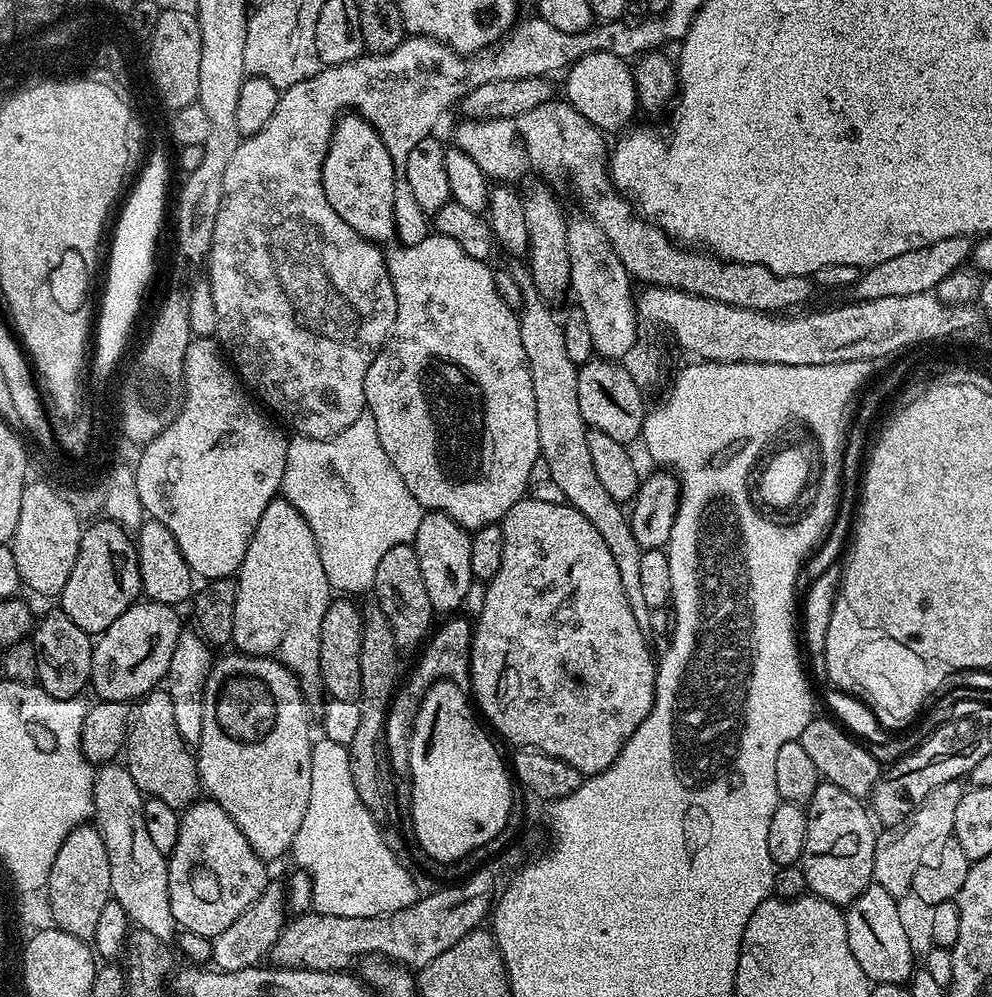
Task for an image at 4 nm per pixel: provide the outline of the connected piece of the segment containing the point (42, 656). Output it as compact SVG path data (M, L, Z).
M53 610L37 619L34 631L30 636L38 658L38 674L36 680L39 688L50 694L55 700L75 700L81 695L83 688L89 687L92 678L92 646L93 637L70 622L65 612Z

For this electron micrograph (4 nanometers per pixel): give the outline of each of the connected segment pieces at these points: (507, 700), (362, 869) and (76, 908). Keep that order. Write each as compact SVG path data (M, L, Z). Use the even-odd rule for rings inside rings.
M525 498L518 501L514 506L510 506L510 510L504 516L502 527L504 529L504 549L502 550L502 566L498 570L498 574L494 574L492 580L487 581L486 602L483 603L483 609L479 617L474 620L474 631L472 634L472 670L470 673L470 692L474 697L474 704L482 713L484 711L483 719L489 725L493 724L510 743L516 744L512 746L519 746L524 750L535 750L538 752L545 752L554 758L558 758L562 762L566 762L570 766L574 766L574 770L578 770L581 777L587 778L590 776L597 776L600 772L610 767L618 758L618 754L623 750L624 744L634 734L634 730L638 730L638 726L642 726L642 722L646 718L646 714L650 714L650 710L654 706L654 694L656 693L656 665L657 661L654 659L654 652L648 649L648 640L644 637L644 632L640 629L640 620L636 617L633 601L626 598L626 590L622 588L622 578L618 576L618 566L614 564L614 557L610 554L609 547L606 542L602 540L602 534L598 534L598 530L594 530L594 526L584 515L572 507L567 502L559 502L555 504L552 500L531 500Z
M317 739L311 754L310 802L290 849L296 866L311 876L315 911L336 917L364 917L364 880L376 880L376 848L386 838L378 824L358 797L347 747Z
M81 826L70 833L63 843L63 851L59 851L58 858L50 870L50 910L55 927L61 928L66 934L85 942L91 941L95 928L98 926L98 917L106 907L106 902L113 899L110 882L110 861L107 858L107 846L104 844L103 834L95 826Z

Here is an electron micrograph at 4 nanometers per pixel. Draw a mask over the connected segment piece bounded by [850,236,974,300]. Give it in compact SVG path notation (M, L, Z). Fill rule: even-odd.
M955 236L932 243L930 247L919 247L918 250L898 254L895 258L865 269L865 272L857 277L850 292L853 292L856 300L873 300L935 291L942 278L961 267L971 257L973 247L974 242L971 237Z

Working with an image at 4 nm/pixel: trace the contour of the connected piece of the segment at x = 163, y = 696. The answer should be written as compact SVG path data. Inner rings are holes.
M153 690L135 708L136 713L131 713L130 727L127 729L126 767L129 774L135 778L144 775L152 791L149 793L172 808L183 810L195 804L202 792L200 771L196 768L193 749L182 738L182 734L178 734L178 725L174 722L174 702L170 694L166 690Z

